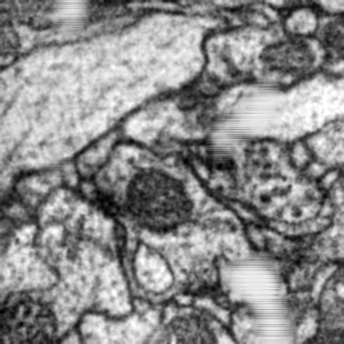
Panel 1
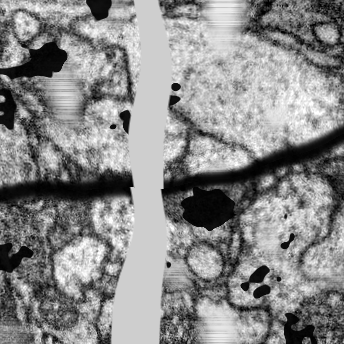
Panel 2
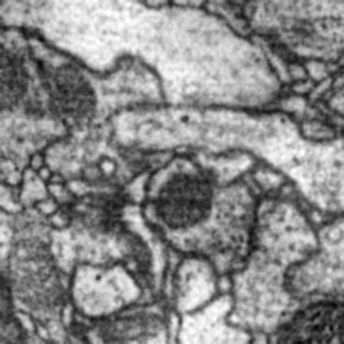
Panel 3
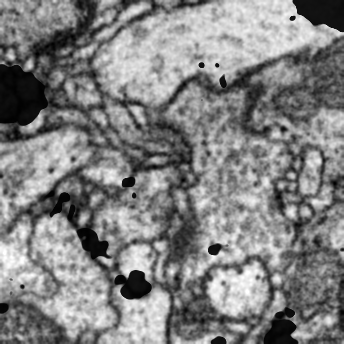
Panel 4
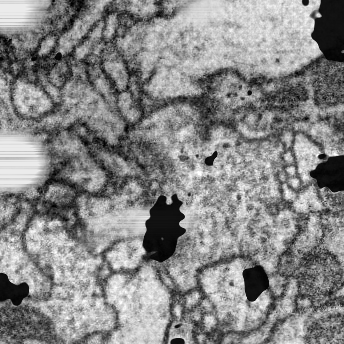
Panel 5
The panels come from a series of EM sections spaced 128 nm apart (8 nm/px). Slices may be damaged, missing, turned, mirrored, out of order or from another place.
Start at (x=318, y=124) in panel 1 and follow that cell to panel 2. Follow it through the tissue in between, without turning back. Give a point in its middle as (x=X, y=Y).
(x=112, y=136)

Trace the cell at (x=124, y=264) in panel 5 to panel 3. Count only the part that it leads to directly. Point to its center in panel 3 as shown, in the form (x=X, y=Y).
(x=196, y=285)

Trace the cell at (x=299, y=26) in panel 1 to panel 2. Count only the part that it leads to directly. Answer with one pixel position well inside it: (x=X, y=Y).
(x=25, y=27)

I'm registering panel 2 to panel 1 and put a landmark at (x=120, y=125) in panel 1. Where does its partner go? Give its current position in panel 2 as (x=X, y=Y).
(x=243, y=146)

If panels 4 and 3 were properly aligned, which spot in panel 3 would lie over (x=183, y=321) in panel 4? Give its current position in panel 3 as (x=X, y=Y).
(x=160, y=321)

